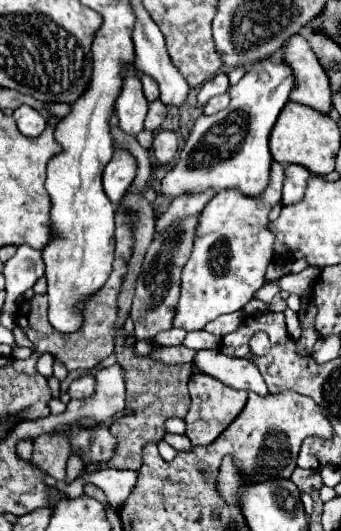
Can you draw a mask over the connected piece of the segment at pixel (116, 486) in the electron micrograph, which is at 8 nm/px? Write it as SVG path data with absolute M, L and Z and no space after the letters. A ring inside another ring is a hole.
M108 468L96 474L81 474L70 484L58 481L54 488L64 491L69 498L77 498L83 494L83 488L87 483L96 484L98 488L104 490L113 509L118 512L122 502L128 498L134 482L136 482L136 472Z

